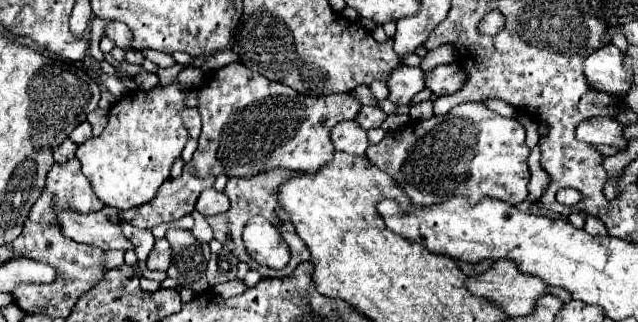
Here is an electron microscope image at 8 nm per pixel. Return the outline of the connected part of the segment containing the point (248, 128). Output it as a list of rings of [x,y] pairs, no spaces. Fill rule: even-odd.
[[[233,62],[211,74],[199,90],[199,112],[203,130],[199,148],[193,158],[183,166],[179,178],[169,178],[159,188],[159,194],[147,206],[119,210],[119,222],[135,228],[153,228],[161,222],[177,220],[191,214],[199,194],[211,188],[219,174],[229,178],[251,178],[271,168],[287,168],[295,172],[309,172],[331,160],[333,146],[329,132],[337,122],[353,120],[363,104],[349,94],[305,96],[289,86],[267,80],[255,70]]]

